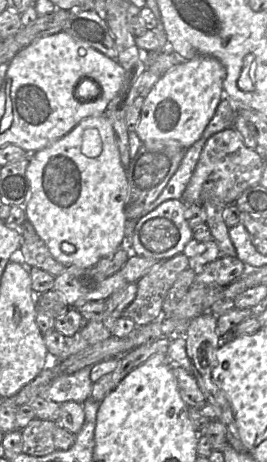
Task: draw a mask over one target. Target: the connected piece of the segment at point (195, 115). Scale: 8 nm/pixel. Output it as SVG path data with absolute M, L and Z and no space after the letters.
M198 55L168 70L146 94L135 133L143 146L160 150L167 141L176 141L188 150L200 139L224 97L226 69L215 57Z

